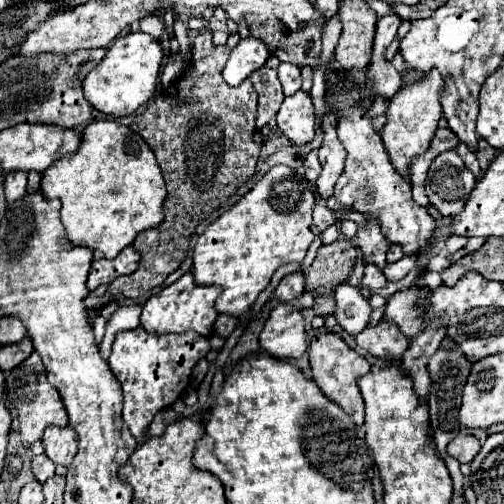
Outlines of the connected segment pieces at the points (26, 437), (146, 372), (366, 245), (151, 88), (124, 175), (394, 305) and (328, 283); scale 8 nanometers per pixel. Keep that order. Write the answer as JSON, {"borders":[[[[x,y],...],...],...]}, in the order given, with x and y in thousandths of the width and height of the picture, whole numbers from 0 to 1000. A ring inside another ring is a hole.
{"borders":[[[[71,696],[52,716],[44,716],[44,724],[12,740],[12,792],[16,804],[36,815],[40,863],[52,883],[75,875],[95,843],[115,843],[115,847],[135,843],[135,819],[131,808],[123,804],[123,788],[119,780],[107,780],[107,768],[95,760],[83,712]]],[[[282,645],[262,653],[262,657],[234,657],[226,685],[222,685],[222,704],[218,704],[218,732],[234,760],[242,764],[246,776],[246,835],[274,871],[274,879],[290,875],[290,847],[306,831],[306,823],[337,808],[361,776],[373,768],[377,740],[389,728],[397,712],[405,712],[417,696],[417,681],[409,669],[393,661],[321,661],[306,665],[294,661]]],[[[722,427],[722,435],[726,435],[726,450],[714,450],[706,462],[714,498],[722,506],[722,522],[742,522],[754,534],[762,534],[766,530],[766,502],[778,482],[754,458],[754,446],[746,435],[738,435],[730,427]]],[[[254,65],[250,73],[234,73],[226,89],[214,97],[202,125],[194,125],[167,161],[167,188],[183,204],[187,216],[226,228],[250,232],[262,228],[274,212],[290,208],[317,165],[317,129],[325,101],[317,81],[294,65]]],[[[234,240],[179,244],[167,256],[159,296],[147,308],[119,315],[107,327],[99,327],[99,335],[91,335],[83,351],[83,383],[95,395],[115,391],[123,399],[119,423],[139,478],[171,486],[183,498],[202,498],[210,514],[226,514],[242,494],[258,490],[282,458],[306,454],[325,438],[321,403],[329,395],[329,367],[310,312],[290,288],[290,280],[274,272],[274,264],[266,264],[258,252]]],[[[802,573],[786,581],[770,601],[766,601],[766,621],[762,633],[786,641],[806,669],[821,669],[837,645],[837,613],[829,613],[821,601],[821,589],[829,589],[829,573]]],[[[671,474],[659,486],[639,486],[615,530],[607,530],[607,577],[623,589],[623,621],[651,629],[667,613],[663,577],[675,562],[687,562],[702,538],[710,498],[698,494],[690,474]]]]}

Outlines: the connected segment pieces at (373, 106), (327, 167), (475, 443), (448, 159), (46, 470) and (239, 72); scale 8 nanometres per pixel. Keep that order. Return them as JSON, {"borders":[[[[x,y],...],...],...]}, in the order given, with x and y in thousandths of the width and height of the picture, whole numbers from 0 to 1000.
{"borders":[[[[758,192],[746,194],[730,212],[730,232],[742,234],[750,228],[762,226],[774,198],[764,198]]],[[[655,224],[651,232],[643,232],[639,252],[643,252],[643,280],[639,280],[639,292],[631,300],[635,323],[639,323],[639,343],[627,355],[627,379],[647,399],[651,391],[659,391],[667,355],[675,351],[675,343],[683,335],[687,296],[683,296],[683,288],[675,284],[675,276],[667,268],[663,224]]],[[[905,863],[893,879],[889,879],[889,903],[897,903],[901,911],[909,911],[913,919],[937,919],[937,911],[948,903],[952,891],[952,875],[940,863]]],[[[885,300],[861,315],[845,355],[845,387],[881,431],[909,427],[940,371],[944,355],[905,300]]],[[[71,903],[63,911],[63,935],[71,942],[71,954],[87,958],[95,946],[107,942],[107,919],[91,903]]],[[[492,69],[488,77],[476,77],[476,85],[460,97],[460,109],[456,109],[440,149],[444,149],[444,157],[464,157],[464,169],[476,169],[504,141],[524,133],[532,113],[536,113],[536,101],[532,101],[528,85],[512,73]]]]}

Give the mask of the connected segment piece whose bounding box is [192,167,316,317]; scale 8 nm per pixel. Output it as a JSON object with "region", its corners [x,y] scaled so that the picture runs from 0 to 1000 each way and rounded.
{"region":[[[567,331],[563,359],[516,355],[460,415],[452,415],[421,446],[413,446],[413,454],[393,470],[393,482],[385,494],[381,542],[393,565],[440,569],[440,585],[429,593],[433,621],[480,629],[500,609],[508,589],[536,565],[536,554],[556,526],[603,518],[607,498],[623,478],[623,462],[615,458],[623,403],[627,403],[627,391],[611,375],[603,347],[591,347],[583,335]]]}

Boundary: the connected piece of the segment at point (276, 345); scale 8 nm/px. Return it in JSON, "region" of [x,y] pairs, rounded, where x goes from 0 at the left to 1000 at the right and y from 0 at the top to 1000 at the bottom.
{"region":[[[552,601],[516,661],[516,688],[552,712],[595,712],[611,688],[595,613]]]}

